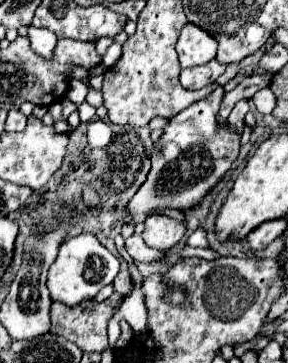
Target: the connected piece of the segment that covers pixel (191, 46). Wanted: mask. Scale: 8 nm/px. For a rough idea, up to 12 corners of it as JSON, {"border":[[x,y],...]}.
{"border":[[187,23],[179,35],[181,67],[215,59],[217,41]]}

